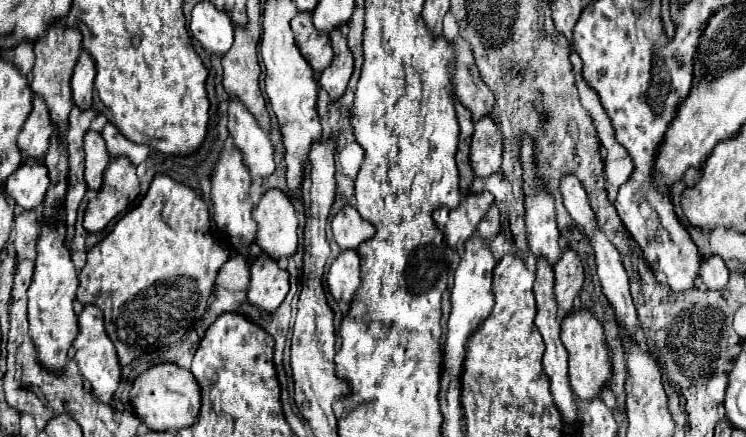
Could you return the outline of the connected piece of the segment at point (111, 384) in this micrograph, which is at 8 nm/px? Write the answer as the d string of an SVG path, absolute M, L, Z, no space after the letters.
M86 305L82 309L82 313L78 315L78 323L80 323L80 331L78 331L78 337L74 339L74 349L76 349L74 361L78 363L80 373L84 375L84 379L90 381L94 395L100 397L104 403L110 403L110 399L112 399L112 395L114 395L114 391L118 387L122 367L118 363L116 349L114 349L110 337L106 335L104 315L96 305Z

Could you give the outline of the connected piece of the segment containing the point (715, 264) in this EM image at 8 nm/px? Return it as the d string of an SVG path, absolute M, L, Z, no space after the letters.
M712 255L710 259L702 261L700 277L708 289L724 289L730 279L730 271L720 255Z

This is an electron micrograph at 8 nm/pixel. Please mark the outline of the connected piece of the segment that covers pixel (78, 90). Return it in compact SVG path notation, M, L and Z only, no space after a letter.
M86 51L80 53L80 59L76 63L74 75L72 75L72 97L74 97L74 105L80 111L88 111L92 107L92 95L94 95L94 63L88 57Z

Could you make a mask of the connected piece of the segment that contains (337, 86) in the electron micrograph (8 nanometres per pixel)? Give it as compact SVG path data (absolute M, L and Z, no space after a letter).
M340 31L332 33L330 41L332 41L332 49L334 49L334 61L328 69L322 71L318 85L330 95L330 101L336 101L346 91L346 85L348 85L350 75L354 71L354 59L352 59L346 39L342 37Z

